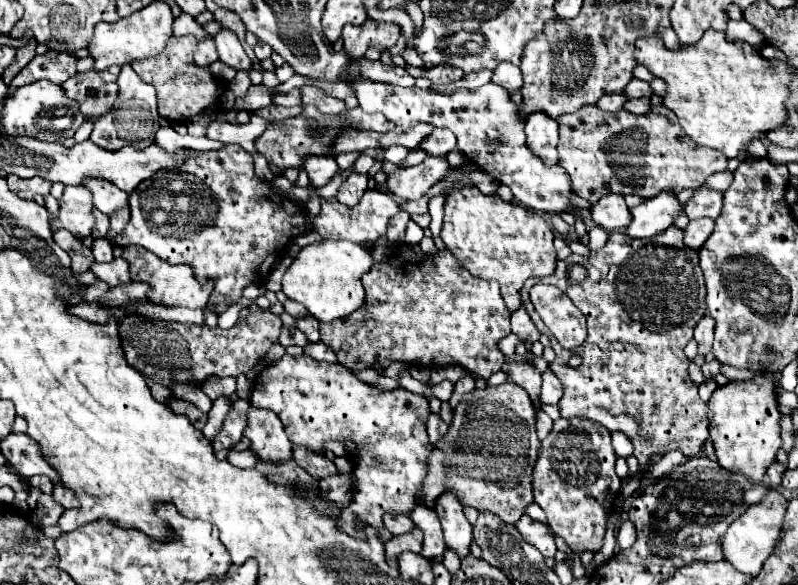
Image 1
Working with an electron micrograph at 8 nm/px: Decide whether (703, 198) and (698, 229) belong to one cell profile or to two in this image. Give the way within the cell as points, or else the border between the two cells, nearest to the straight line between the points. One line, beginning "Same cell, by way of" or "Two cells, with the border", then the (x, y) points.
Two cells, with the border (691, 220), (703, 219), (704, 217), (707, 217), (708, 219), (713, 219), (715, 221)

